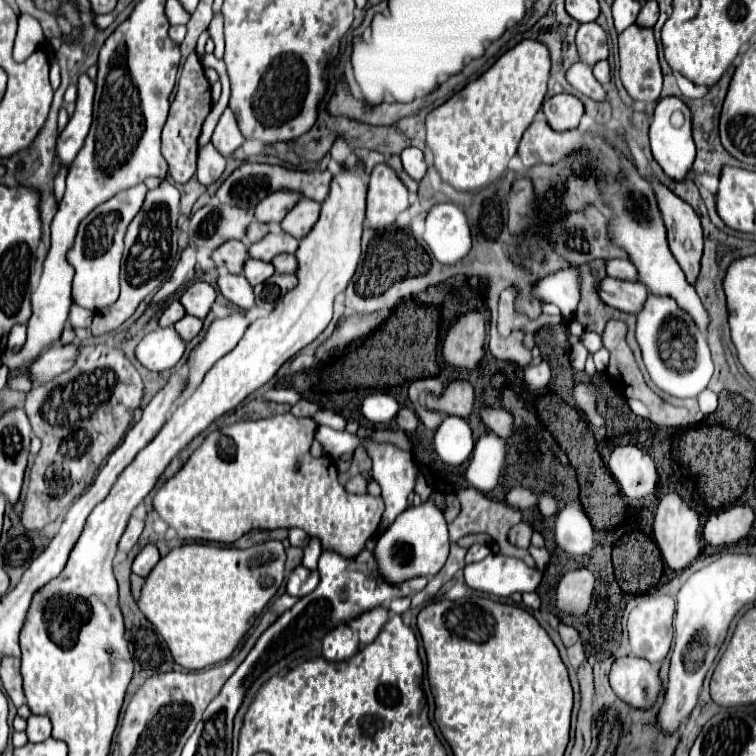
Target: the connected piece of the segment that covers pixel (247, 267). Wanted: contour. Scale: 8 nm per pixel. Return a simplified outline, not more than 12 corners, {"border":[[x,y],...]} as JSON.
{"border":[[249,258],[243,276],[251,286],[265,282],[273,272],[269,262]]}

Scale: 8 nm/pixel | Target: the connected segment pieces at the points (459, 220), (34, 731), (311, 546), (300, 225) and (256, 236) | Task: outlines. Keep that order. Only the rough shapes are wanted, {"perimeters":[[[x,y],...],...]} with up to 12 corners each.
{"perimeters":[[[435,204],[425,218],[427,246],[443,264],[471,250],[457,204]],[[31,714],[27,718],[29,742],[51,736],[51,720]],[[311,538],[303,548],[303,564],[309,570],[317,568],[321,554],[319,538]],[[303,200],[281,228],[301,240],[315,226],[321,204]],[[253,222],[245,242],[257,242],[269,234],[269,224]]]}

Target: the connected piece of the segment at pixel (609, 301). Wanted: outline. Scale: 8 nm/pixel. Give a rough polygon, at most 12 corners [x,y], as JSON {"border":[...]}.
{"border":[[605,276],[595,292],[607,306],[637,314],[647,298],[641,282]]}

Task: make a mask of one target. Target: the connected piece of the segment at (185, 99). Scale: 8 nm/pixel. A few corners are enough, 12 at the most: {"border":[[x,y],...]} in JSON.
{"border":[[193,52],[161,134],[169,176],[195,174],[211,88]]}

